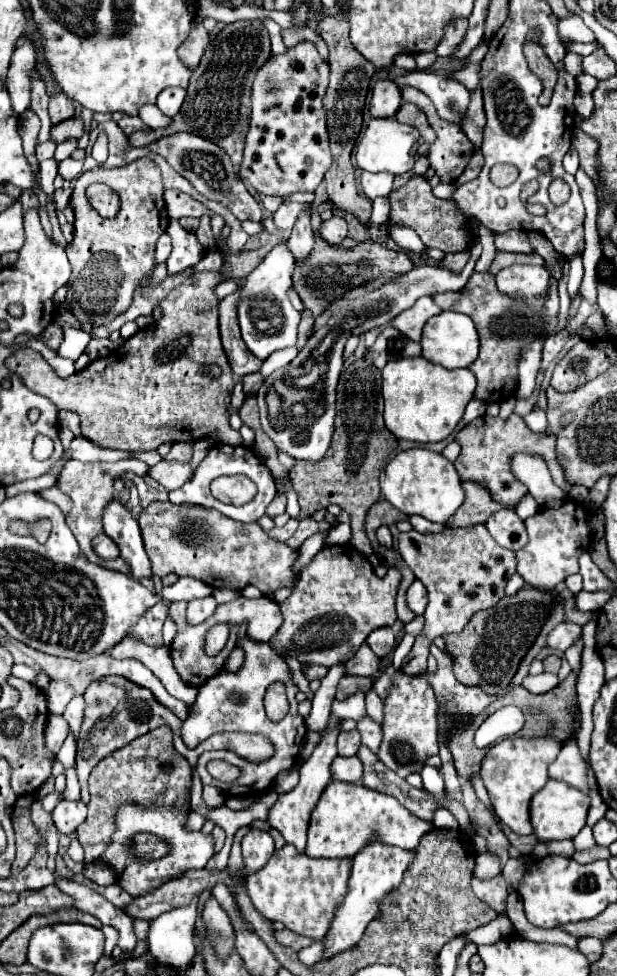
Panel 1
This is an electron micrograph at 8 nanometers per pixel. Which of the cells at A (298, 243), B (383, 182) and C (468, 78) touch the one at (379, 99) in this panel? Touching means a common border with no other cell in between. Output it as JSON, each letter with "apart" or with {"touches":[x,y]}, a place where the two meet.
{"A":"apart","B":"apart","C":"apart"}

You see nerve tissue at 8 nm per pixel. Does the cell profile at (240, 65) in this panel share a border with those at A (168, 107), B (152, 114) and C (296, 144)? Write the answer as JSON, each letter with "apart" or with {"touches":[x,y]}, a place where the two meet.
{"A":{"touches":[181,105]},"B":{"touches":[162,128]},"C":{"touches":[250,112]}}

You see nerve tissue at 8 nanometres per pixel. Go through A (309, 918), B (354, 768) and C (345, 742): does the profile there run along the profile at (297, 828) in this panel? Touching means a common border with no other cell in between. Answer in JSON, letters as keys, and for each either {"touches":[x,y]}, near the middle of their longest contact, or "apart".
{"A":{"touches":[295,847]},"B":{"touches":[330,766]},"C":{"touches":[336,744]}}

